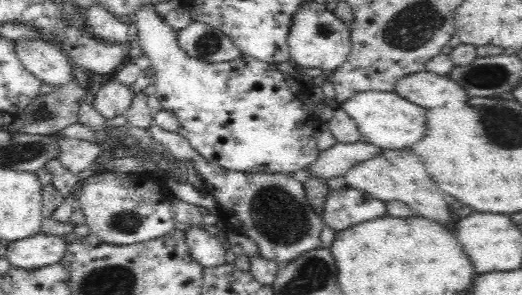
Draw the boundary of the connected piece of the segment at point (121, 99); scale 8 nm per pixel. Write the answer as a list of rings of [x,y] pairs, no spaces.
[[[113,78],[104,83],[104,86],[98,90],[90,105],[99,112],[105,120],[116,118],[120,114],[125,114],[130,108],[130,104],[135,95],[128,87],[118,83]]]

